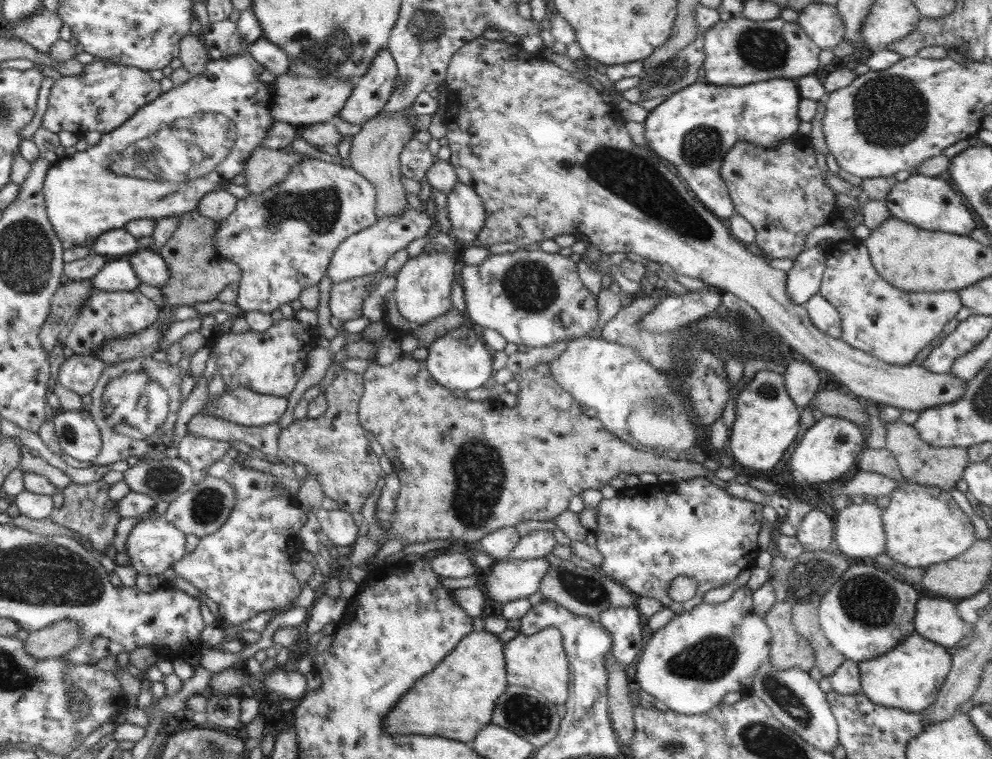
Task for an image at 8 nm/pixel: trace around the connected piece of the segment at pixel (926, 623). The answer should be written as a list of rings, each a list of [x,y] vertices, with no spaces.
[[[919,598],[915,606],[914,631],[943,647],[961,645],[966,641],[968,625],[962,620],[956,605],[948,598]]]

